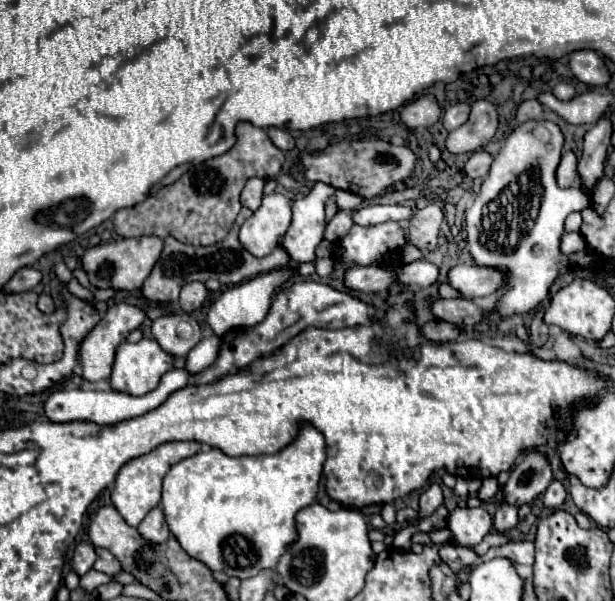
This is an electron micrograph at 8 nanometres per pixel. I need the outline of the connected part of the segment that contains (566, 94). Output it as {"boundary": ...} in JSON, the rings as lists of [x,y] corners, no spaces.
{"boundary":[[[560,82],[560,84],[556,84],[554,86],[554,96],[558,98],[558,100],[572,100],[574,98],[574,86],[570,86],[570,84],[566,84],[566,82]]]}

